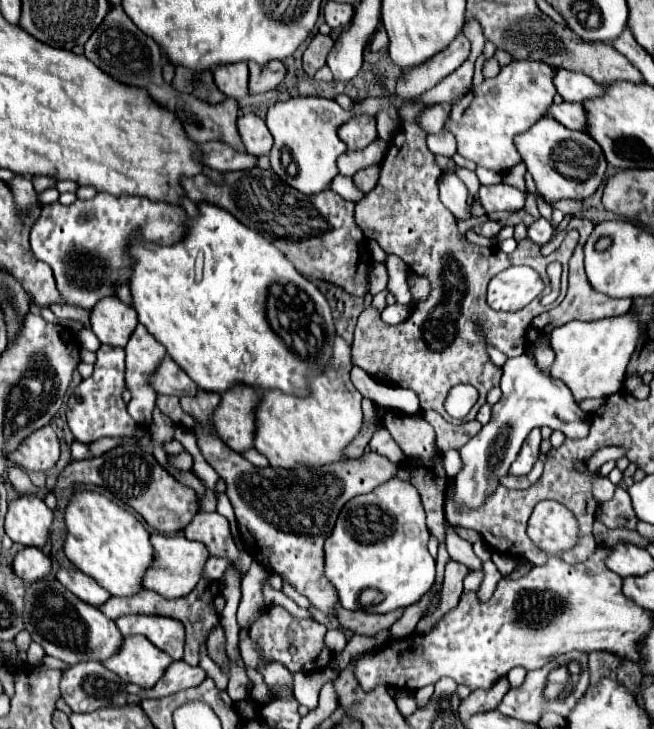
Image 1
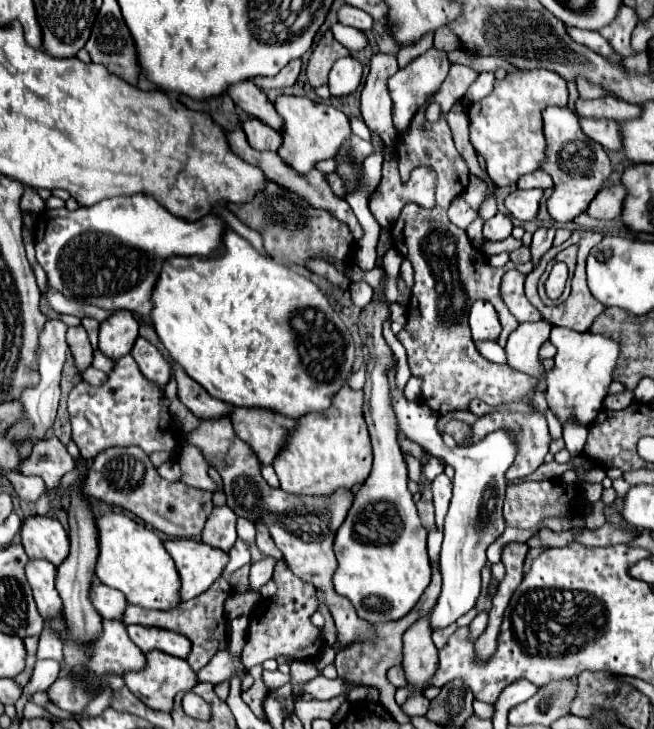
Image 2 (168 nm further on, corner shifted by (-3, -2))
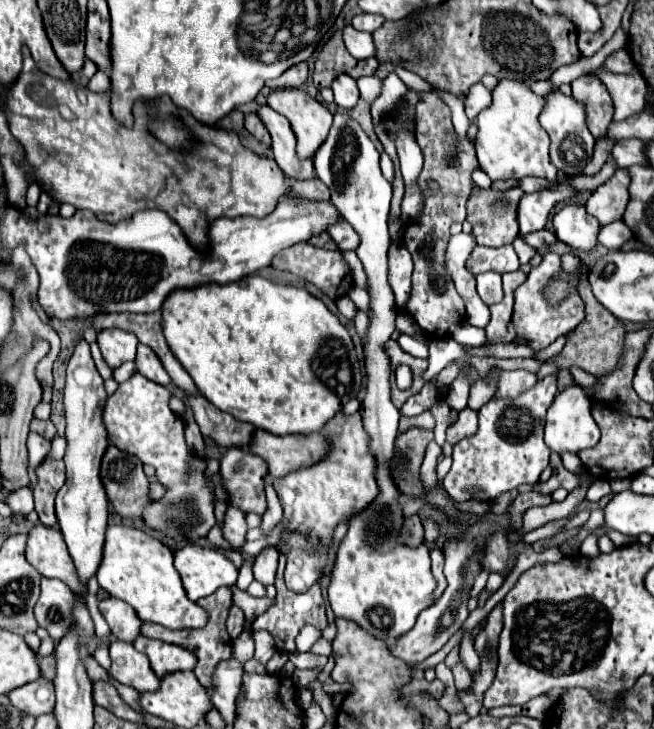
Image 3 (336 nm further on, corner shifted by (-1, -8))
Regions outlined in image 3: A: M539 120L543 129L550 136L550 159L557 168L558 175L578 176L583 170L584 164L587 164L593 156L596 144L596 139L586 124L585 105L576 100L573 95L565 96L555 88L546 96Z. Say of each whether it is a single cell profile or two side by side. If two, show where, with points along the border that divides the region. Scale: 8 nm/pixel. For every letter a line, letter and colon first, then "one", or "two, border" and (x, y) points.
A: one

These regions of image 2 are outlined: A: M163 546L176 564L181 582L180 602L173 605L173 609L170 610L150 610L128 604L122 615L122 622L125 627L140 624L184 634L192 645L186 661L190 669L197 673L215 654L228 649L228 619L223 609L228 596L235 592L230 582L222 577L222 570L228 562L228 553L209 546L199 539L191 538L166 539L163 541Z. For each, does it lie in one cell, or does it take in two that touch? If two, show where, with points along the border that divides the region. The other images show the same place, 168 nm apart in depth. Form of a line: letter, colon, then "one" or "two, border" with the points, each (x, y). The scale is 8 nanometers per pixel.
A: two, border (221, 577), (219, 576), (195, 597), (180, 601)

